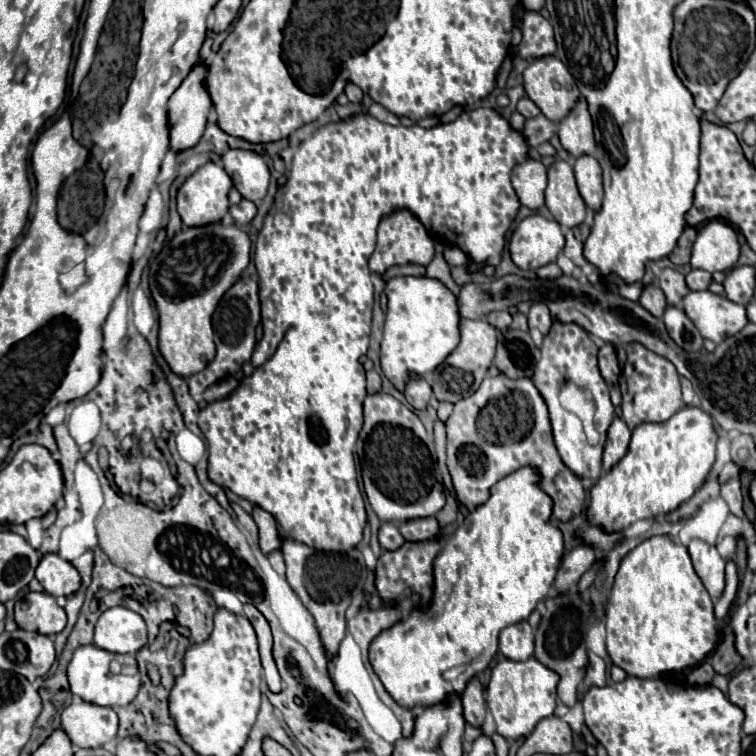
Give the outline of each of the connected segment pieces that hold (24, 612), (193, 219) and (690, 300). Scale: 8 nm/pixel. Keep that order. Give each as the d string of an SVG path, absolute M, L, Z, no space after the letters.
M28 592L14 606L14 620L18 628L56 636L66 626L66 612L56 604L56 598L46 592Z
M214 162L204 164L198 168L192 176L186 178L186 182L180 186L176 194L178 202L178 214L186 226L202 226L210 222L218 222L228 212L228 190L232 188L232 180L226 174L226 170Z
M710 290L688 292L682 308L696 324L702 338L708 338L716 344L740 332L740 328L748 324L746 308L742 304L732 304L732 300L726 296L718 296Z

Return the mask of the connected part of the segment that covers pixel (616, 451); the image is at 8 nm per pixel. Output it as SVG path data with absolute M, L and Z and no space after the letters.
M614 418L610 428L608 428L608 438L604 446L604 470L610 470L628 450L630 442L630 428L620 420Z

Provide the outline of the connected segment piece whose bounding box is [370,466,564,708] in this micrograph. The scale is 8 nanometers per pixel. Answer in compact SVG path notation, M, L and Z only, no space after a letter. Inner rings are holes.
M524 466L506 478L498 480L490 488L490 498L468 512L456 532L446 540L444 548L434 560L434 596L428 610L414 608L408 620L384 630L370 644L370 664L384 688L392 698L404 706L438 704L448 694L466 688L468 680L482 672L498 650L498 634L508 624L528 620L536 610L536 604L548 596L560 560L564 556L564 536L558 526L552 524L554 500L542 490L542 476L536 468ZM466 664L464 674L446 674L448 670Z

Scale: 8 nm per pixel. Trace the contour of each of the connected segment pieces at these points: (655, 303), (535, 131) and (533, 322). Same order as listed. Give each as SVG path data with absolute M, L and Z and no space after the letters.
M646 286L642 296L640 296L640 304L656 318L662 318L664 310L666 310L666 298L662 294L660 288L654 288L654 286Z
M544 114L526 120L524 124L524 136L530 146L540 146L542 142L548 142L556 134L556 124L548 120Z
M532 304L530 312L528 312L528 324L530 324L530 328L538 328L542 334L548 334L550 326L552 326L552 316L548 312L548 306Z

